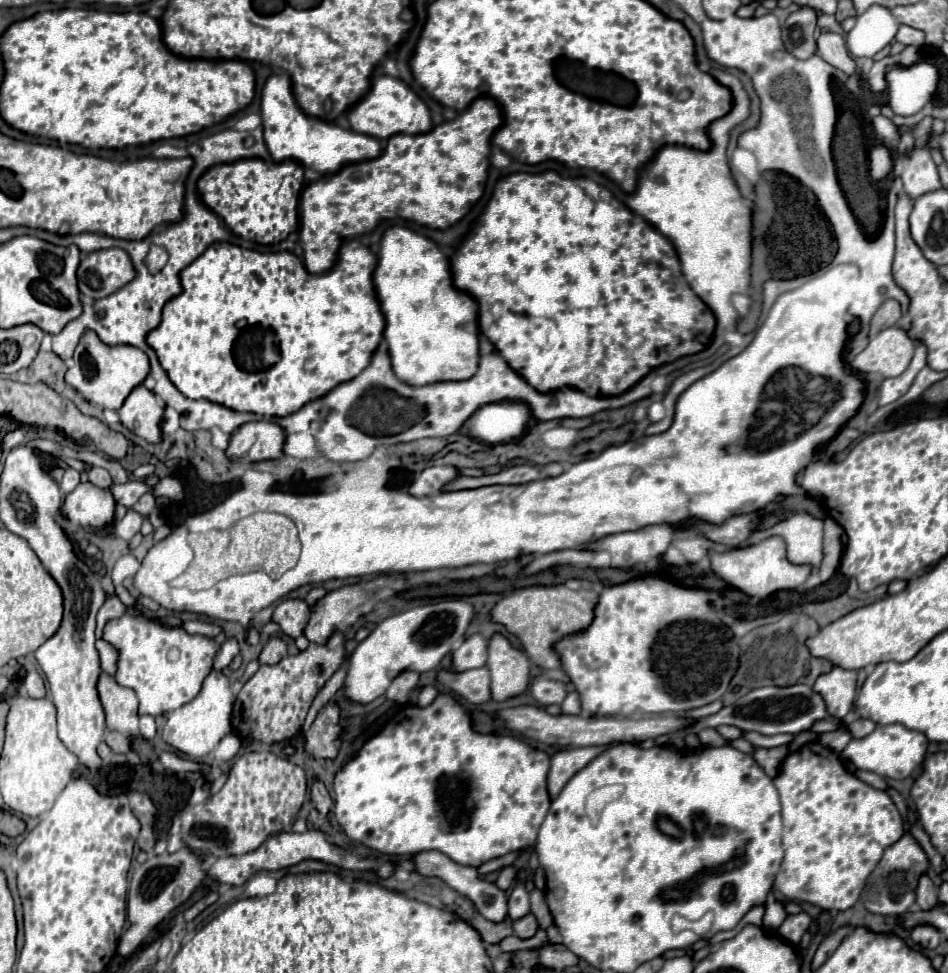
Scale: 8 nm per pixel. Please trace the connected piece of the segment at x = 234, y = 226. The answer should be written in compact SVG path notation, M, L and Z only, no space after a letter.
M260 158L214 166L198 182L204 204L218 214L234 234L258 244L278 244L298 230L298 202L302 188L304 170L298 162L268 162Z

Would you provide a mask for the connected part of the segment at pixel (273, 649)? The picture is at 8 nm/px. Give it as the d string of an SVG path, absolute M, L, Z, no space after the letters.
M272 638L272 640L268 640L268 644L264 646L258 662L260 662L260 664L278 664L286 654L288 654L286 642L284 642L282 638Z

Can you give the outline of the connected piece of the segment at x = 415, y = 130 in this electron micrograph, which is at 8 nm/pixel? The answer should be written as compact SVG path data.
M386 74L372 80L370 92L350 108L348 120L352 124L352 130L380 140L386 140L392 134L426 134L434 126L428 106L410 90L410 86L406 86L400 78Z

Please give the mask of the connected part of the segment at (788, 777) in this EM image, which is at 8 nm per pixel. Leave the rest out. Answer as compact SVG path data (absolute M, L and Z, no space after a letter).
M810 742L798 752L786 756L780 774L774 778L774 786L778 788L782 802L782 846L786 852L782 866L776 874L774 888L786 900L810 902L824 910L850 908L858 900L866 878L880 862L884 848L894 844L904 834L904 820L894 802L884 790L872 788L866 782L858 780L852 772L844 768L838 754L820 746L818 742Z

